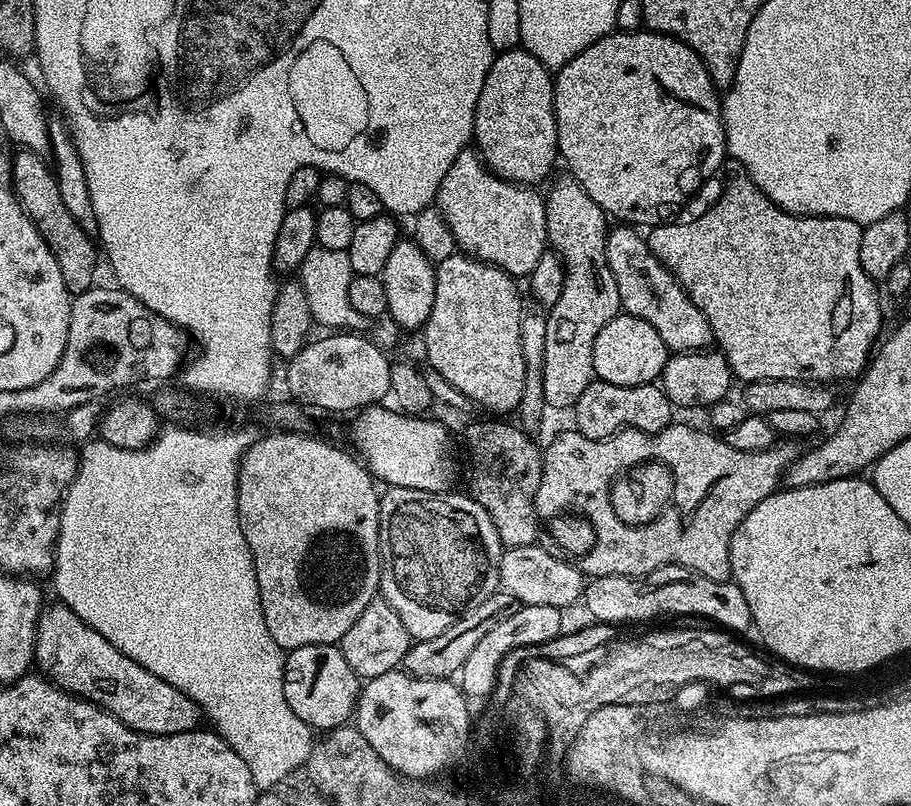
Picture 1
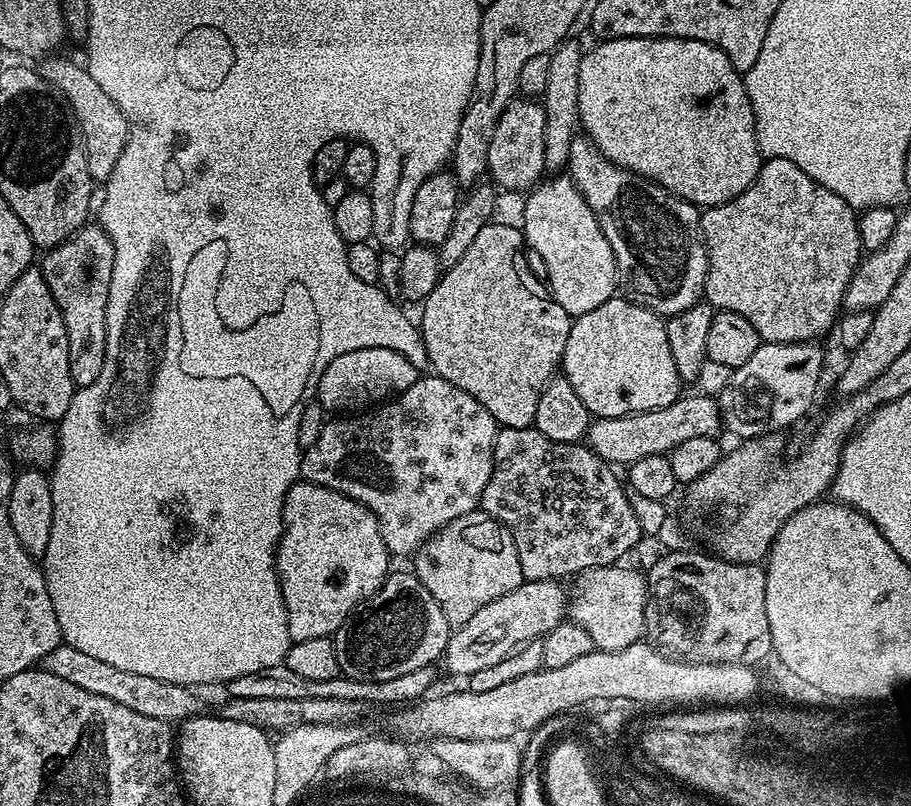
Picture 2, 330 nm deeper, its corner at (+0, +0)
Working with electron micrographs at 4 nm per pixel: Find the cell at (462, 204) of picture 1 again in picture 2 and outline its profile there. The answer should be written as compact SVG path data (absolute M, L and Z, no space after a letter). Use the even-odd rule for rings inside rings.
M513 98L502 110L498 126L494 126L494 139L490 141L487 175L497 189L527 193L545 175L546 114L543 103L532 98Z

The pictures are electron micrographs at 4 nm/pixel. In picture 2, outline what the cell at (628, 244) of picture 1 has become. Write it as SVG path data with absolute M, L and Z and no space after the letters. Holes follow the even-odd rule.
M578 134L574 142L570 142L566 172L571 176L574 186L578 186L582 198L586 198L586 206L594 210L594 218L598 218L598 226L602 226L602 234L606 234L610 250L614 250L618 280L627 299L649 308L661 318L673 316L701 303L704 280L708 277L708 249L704 247L700 231L701 209L697 205L670 194L662 187L654 186L651 180L644 179L637 172L610 162L601 156L596 143L583 134Z

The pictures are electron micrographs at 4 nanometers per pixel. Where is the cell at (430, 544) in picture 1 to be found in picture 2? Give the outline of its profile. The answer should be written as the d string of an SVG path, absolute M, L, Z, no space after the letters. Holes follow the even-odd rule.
M483 510L459 516L442 526L416 551L415 560L416 576L434 594L434 602L442 606L442 614L452 626L470 622L486 602L502 598L502 594L525 581L510 530Z

